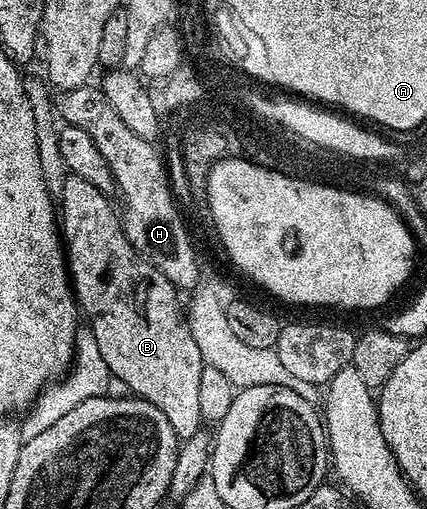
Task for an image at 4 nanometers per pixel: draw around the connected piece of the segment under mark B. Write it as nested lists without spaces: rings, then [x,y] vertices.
[[[72,174],[68,175],[65,186],[63,187],[63,189],[61,190],[61,194],[57,198],[58,207],[61,209],[61,232],[65,239],[65,251],[68,257],[71,281],[76,290],[77,303],[81,309],[82,315],[85,317],[86,323],[89,325],[89,329],[91,330],[92,334],[96,336],[98,349],[101,350],[101,355],[103,358],[105,358],[105,363],[111,371],[112,377],[114,377],[114,379],[118,381],[118,383],[120,380],[120,382],[123,383],[125,387],[127,387],[124,389],[126,389],[128,393],[134,394],[136,396],[142,396],[143,399],[148,400],[149,402],[153,402],[153,406],[157,406],[161,411],[163,411],[163,413],[165,414],[165,418],[169,418],[169,422],[173,425],[173,427],[175,427],[175,433],[178,434],[180,441],[185,441],[188,440],[189,437],[193,434],[197,434],[199,431],[201,431],[201,425],[204,423],[203,419],[201,418],[201,398],[198,397],[198,394],[201,391],[201,370],[203,369],[203,367],[205,367],[203,359],[201,358],[201,350],[197,346],[197,342],[193,342],[193,334],[191,333],[191,331],[189,330],[189,326],[187,325],[185,312],[184,309],[181,307],[181,300],[179,304],[180,293],[177,291],[175,285],[169,282],[169,278],[165,278],[165,274],[161,274],[161,270],[159,268],[155,267],[154,264],[144,260],[143,257],[140,256],[138,252],[136,252],[135,247],[132,246],[132,244],[129,242],[129,238],[125,234],[120,213],[117,211],[117,208],[114,208],[114,206],[111,205],[109,201],[107,201],[107,199],[109,199],[108,193],[103,192],[97,186],[93,186],[93,182],[83,180],[80,176],[74,176]]]

